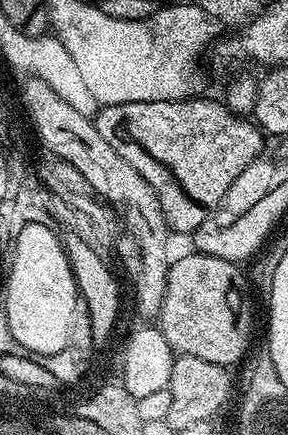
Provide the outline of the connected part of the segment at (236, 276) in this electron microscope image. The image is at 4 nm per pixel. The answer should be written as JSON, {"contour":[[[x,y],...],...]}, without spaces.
{"contour":[[[187,252],[179,256],[170,268],[166,298],[162,304],[161,319],[164,339],[168,339],[175,354],[196,359],[208,359],[208,363],[234,367],[250,345],[250,301],[246,298],[246,277],[239,266],[207,253]]]}

